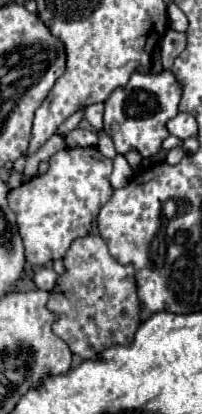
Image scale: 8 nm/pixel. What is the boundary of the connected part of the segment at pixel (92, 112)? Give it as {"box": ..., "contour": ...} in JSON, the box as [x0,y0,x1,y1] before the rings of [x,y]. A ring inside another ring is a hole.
{"box":[85,104,103,130],"contour":[[[93,104],[85,110],[85,120],[95,128],[95,130],[103,130],[103,104]]]}

